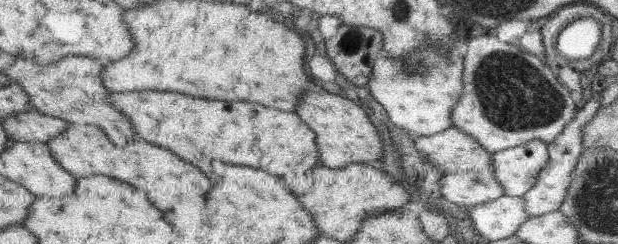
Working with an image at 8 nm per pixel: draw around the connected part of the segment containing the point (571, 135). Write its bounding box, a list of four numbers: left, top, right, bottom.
[521,98,601,217]

